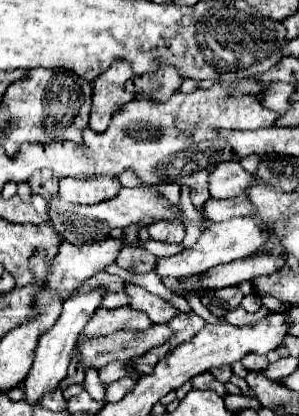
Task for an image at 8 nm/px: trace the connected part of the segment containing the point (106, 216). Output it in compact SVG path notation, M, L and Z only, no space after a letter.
M138 186L138 188L122 188L118 192L118 196L114 196L112 200L104 200L100 204L92 204L92 206L68 206L68 202L60 202L60 198L52 198L48 200L48 204L52 206L52 226L54 230L66 238L68 242L100 242L108 236L110 230L124 230L132 224L142 222L144 218L154 218L154 220L164 220L164 222L174 222L174 224L185 225L188 220L184 218L182 210L174 204L168 202L168 198L164 194L152 192L150 188Z

